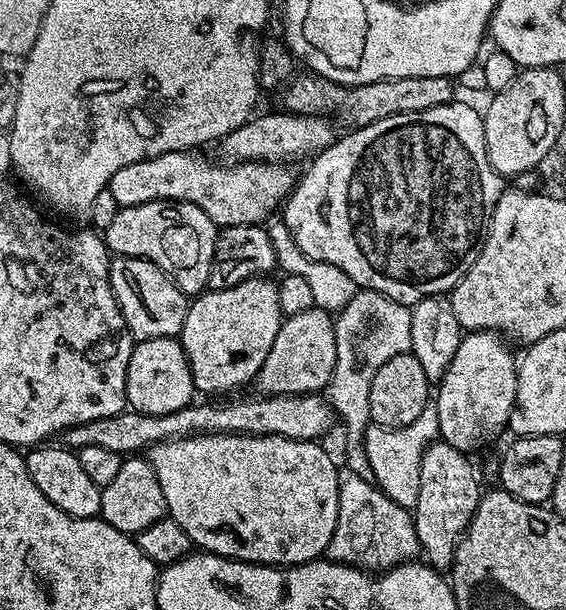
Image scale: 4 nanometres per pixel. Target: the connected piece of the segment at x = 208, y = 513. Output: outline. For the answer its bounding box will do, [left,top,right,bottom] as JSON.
[148,433,340,565]

